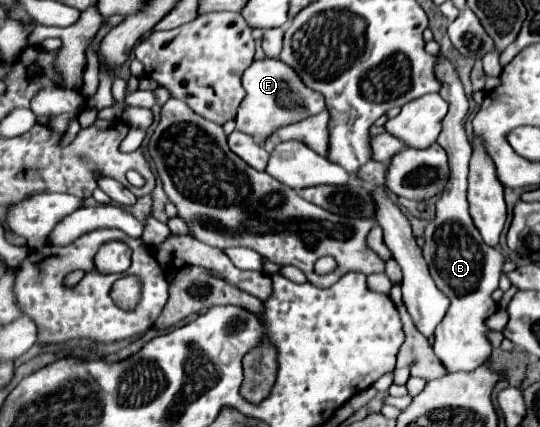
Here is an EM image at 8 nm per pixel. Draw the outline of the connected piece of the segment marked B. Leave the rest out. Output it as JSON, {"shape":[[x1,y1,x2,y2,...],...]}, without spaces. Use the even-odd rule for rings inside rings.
{"shape":[[437,53,435,77,441,81,439,95,449,103,449,113,443,121,443,131,437,143,445,149,449,157,451,177,437,201,437,215,425,229,423,257,429,265,435,285,451,299,451,307,447,315,435,329,433,349,437,357,441,357,441,363,445,363,449,373,455,373,455,371,473,371,477,365,487,361,493,351,491,341,487,337,491,329,487,327,485,321,497,311,497,303,493,301,491,295,499,287,499,277,501,277,501,267,505,263,505,255,499,249,485,245,485,241,481,239,469,215,465,191,467,191,471,143,463,127,463,117,467,115,469,101,467,101,467,95,465,95,465,89,457,75,455,65,441,53]]}

